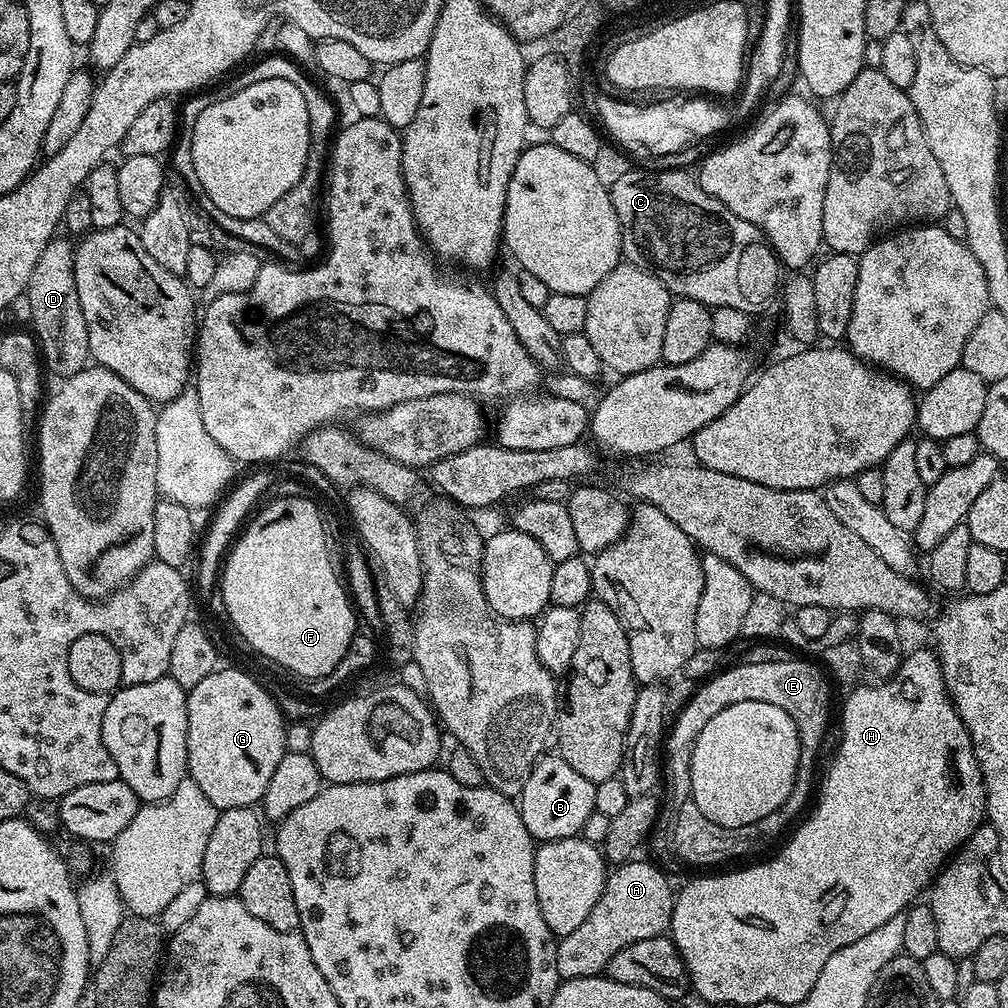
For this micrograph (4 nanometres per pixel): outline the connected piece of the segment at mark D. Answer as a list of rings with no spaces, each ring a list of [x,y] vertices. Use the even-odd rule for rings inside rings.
[[[53,238],[42,250],[26,295],[30,302],[31,331],[38,341],[43,363],[47,371],[59,378],[78,374],[90,364],[90,338],[86,330],[86,318],[82,314],[82,302],[78,302],[78,286],[74,282],[74,244],[71,239]]]

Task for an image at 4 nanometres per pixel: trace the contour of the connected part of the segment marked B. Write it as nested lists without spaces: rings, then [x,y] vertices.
[[[549,754],[536,763],[526,786],[520,791],[520,817],[536,842],[580,836],[586,826],[586,818],[596,811],[595,793],[596,785],[582,778],[574,766],[566,763],[559,754]]]

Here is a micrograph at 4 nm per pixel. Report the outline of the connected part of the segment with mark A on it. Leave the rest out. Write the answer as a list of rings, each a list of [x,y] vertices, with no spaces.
[[[633,858],[626,864],[615,865],[607,873],[604,889],[594,902],[586,922],[570,934],[559,937],[556,946],[556,969],[561,981],[590,978],[607,969],[610,958],[634,942],[665,935],[672,923],[674,887],[652,864]]]

